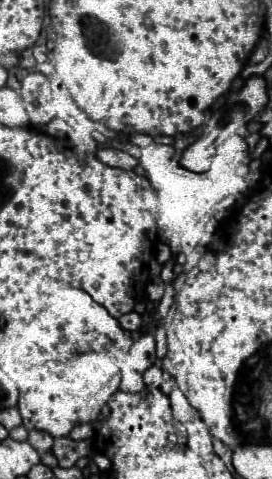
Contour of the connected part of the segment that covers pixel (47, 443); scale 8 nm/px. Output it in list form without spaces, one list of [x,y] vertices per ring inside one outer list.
[[[31,430],[29,444],[33,444],[33,448],[37,448],[39,454],[45,454],[45,452],[51,452],[53,436],[49,432],[43,432],[43,430]]]

